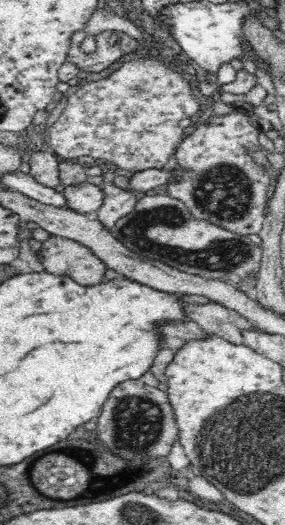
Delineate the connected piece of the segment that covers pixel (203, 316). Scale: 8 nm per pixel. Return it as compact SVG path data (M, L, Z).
M187 303L184 306L184 313L189 320L195 321L204 332L219 335L235 345L244 344L242 330L262 331L238 312L217 303Z

